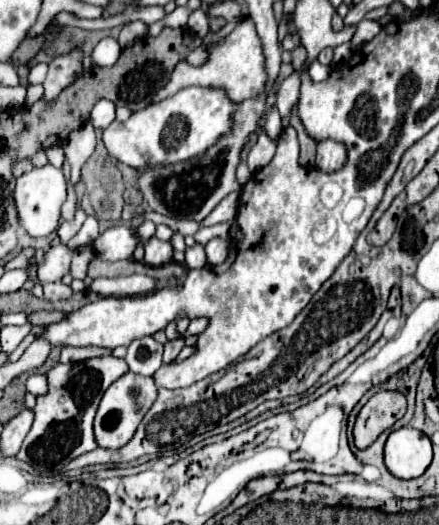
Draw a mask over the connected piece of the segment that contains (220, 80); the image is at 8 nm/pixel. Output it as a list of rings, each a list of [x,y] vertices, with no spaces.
[[[245,17],[245,21],[237,23],[237,27],[231,31],[231,35],[225,39],[225,43],[221,43],[217,47],[207,47],[207,49],[211,55],[207,65],[191,67],[187,61],[181,61],[175,67],[169,83],[155,95],[153,101],[157,103],[157,101],[177,93],[181,87],[189,87],[189,85],[205,85],[211,89],[225,89],[225,95],[235,103],[261,93],[261,89],[265,87],[265,81],[267,81],[267,75],[263,69],[265,59],[263,59],[263,49],[261,49],[261,41],[257,37],[255,25],[249,17]]]

